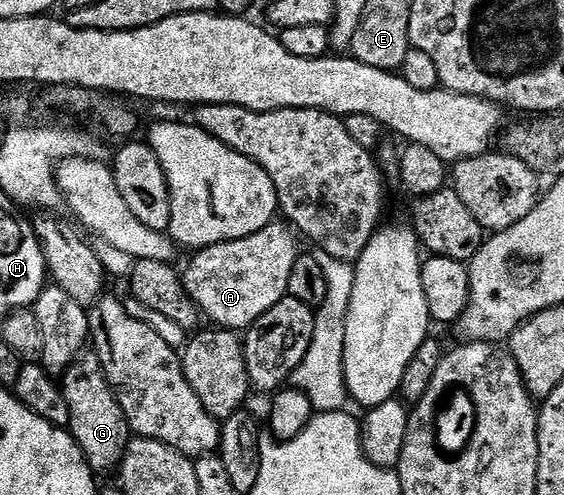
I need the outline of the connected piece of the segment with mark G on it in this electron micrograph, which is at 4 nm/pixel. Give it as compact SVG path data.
M83 352L71 365L65 369L63 377L60 379L63 396L67 396L67 408L71 408L71 420L67 427L70 434L79 444L87 464L93 469L94 475L109 474L120 467L125 459L125 453L131 441L131 431L127 416L123 416L123 408L119 408L119 400L111 388L111 384L105 375L103 364L99 360L96 352Z

